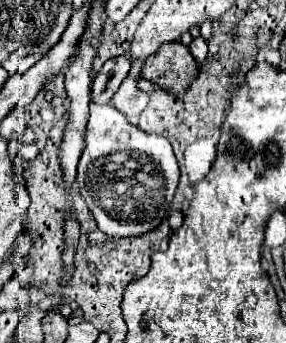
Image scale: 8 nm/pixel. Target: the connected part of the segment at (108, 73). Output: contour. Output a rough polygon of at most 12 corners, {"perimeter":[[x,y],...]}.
{"perimeter":[[128,56],[106,60],[98,72],[94,100],[110,102],[132,60]]}

